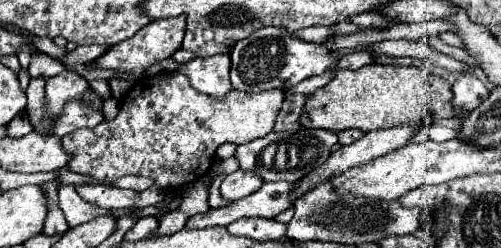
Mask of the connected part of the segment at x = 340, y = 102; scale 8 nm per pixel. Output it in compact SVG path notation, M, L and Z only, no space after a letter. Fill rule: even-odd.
M367 64L357 72L337 70L327 86L309 94L305 100L305 112L301 114L301 126L333 132L347 128L369 132L385 126L409 124L421 120L425 114L431 114L437 120L447 120L459 114L459 110L451 106L451 98L453 92L449 82L425 72L423 68Z

